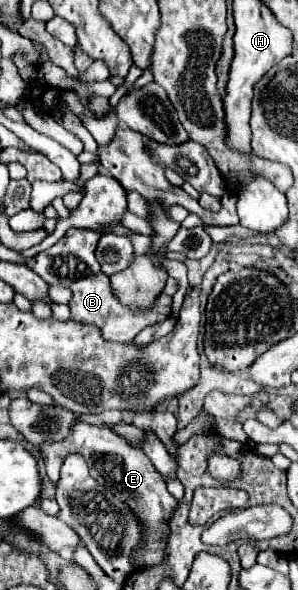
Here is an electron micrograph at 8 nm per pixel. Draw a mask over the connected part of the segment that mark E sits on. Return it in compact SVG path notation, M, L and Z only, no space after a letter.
M76 423L76 425L72 425L72 435L68 435L62 441L54 441L54 443L44 441L38 445L38 451L40 451L40 457L44 459L46 475L53 483L58 482L60 478L60 468L64 457L68 453L82 453L88 461L92 477L102 487L112 491L114 497L128 503L130 509L140 519L142 527L146 529L142 549L134 551L134 567L140 569L140 567L150 567L154 563L164 565L164 559L166 559L164 549L166 549L168 537L170 537L170 519L172 519L172 513L176 511L178 501L168 493L164 477L156 471L156 467L152 465L152 461L146 457L146 453L142 449L132 449L116 433L112 433L106 427Z

